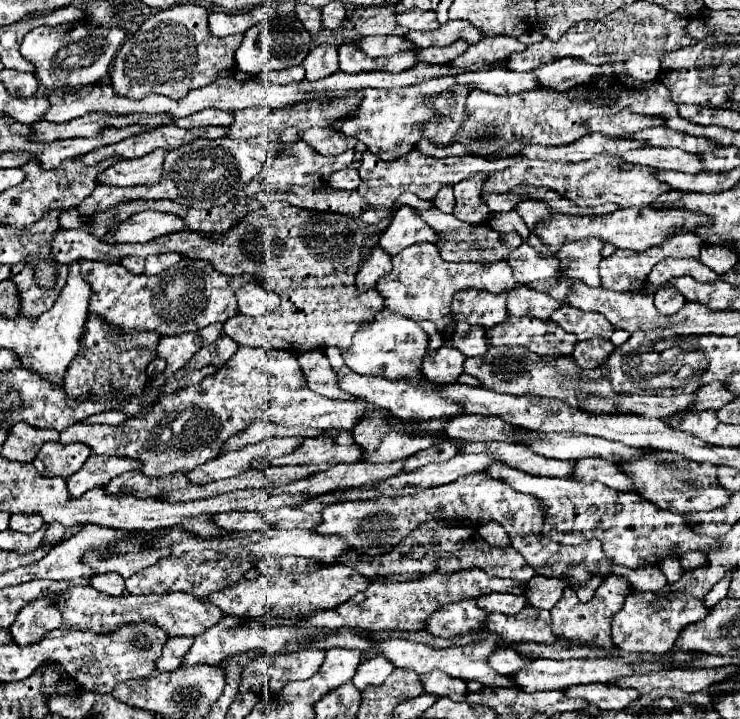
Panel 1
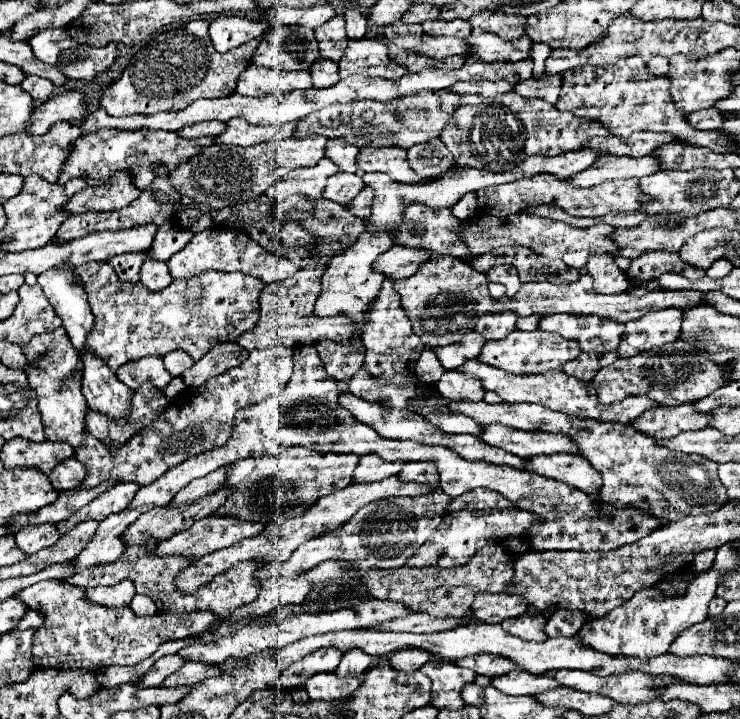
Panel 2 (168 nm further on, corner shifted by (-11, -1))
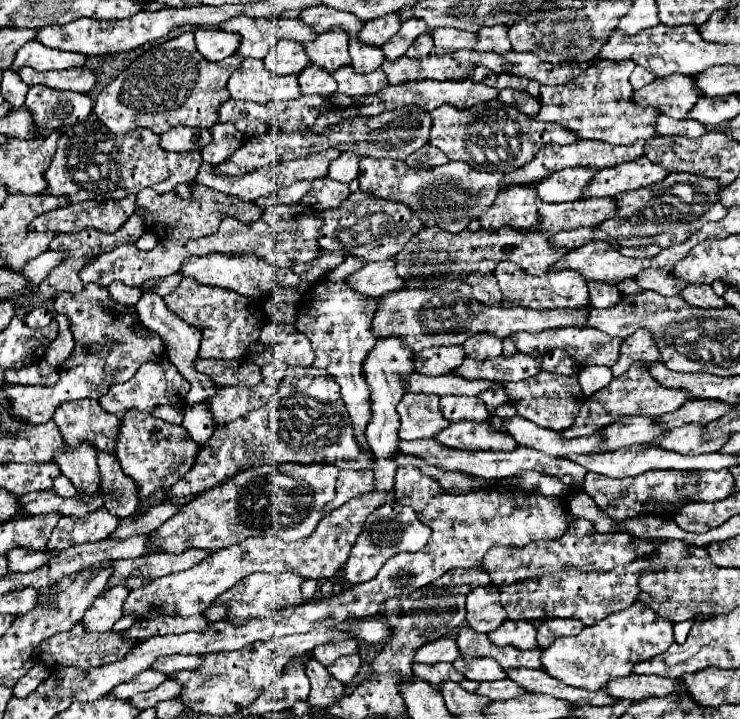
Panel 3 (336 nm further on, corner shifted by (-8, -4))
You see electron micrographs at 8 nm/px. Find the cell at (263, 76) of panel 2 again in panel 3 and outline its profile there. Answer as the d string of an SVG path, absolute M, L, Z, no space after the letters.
M244 59L228 79L226 87L232 99L256 103L290 101L302 95L296 75L272 75L260 59Z

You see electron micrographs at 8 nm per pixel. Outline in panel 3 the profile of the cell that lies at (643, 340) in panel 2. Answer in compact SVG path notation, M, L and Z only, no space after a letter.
M640 329L634 335L630 335L628 339L624 339L622 349L620 349L620 359L618 359L616 367L612 367L612 375L614 377L624 375L632 363L650 365L654 361L660 361L660 351L658 351L656 343L652 341L652 335L644 329Z

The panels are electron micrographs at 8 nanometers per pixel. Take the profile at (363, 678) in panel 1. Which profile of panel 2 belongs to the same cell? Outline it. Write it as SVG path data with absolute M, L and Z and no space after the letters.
M403 650L403 652L395 652L389 656L389 666L401 674L409 674L409 672L417 672L427 660L429 660L429 652L415 652L415 650Z

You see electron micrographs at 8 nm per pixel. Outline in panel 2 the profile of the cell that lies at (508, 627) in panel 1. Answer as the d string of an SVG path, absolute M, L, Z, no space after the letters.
M529 608L523 616L501 622L505 632L509 632L521 640L533 640L533 642L547 640L545 624L547 624L547 616L537 614L537 610L533 610L533 608Z

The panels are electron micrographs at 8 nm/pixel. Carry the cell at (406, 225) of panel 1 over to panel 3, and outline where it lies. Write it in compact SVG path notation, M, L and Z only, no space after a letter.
M394 259L366 263L360 271L348 275L346 283L356 293L362 293L368 297L382 297L386 293L392 293L404 287L404 279L400 279L394 269Z

